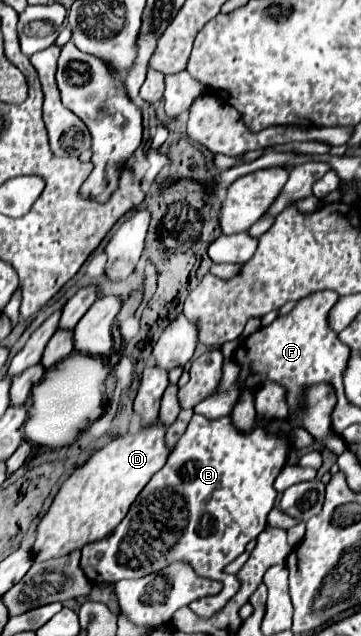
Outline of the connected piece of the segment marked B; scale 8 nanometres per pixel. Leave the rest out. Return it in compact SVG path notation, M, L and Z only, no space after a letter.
M194 414L186 432L176 442L166 466L152 476L146 488L138 494L130 506L126 518L110 532L110 536L90 542L82 548L82 568L92 584L118 582L122 578L142 578L150 572L162 570L162 566L186 560L200 576L220 580L224 584L222 592L210 598L198 600L192 612L200 618L210 618L220 612L226 602L240 590L240 580L236 576L224 574L224 566L236 560L246 544L254 540L266 528L266 516L274 506L276 490L274 480L284 468L290 454L290 438L284 434L270 434L264 426L254 426L250 432L240 432L230 416L210 420Z

